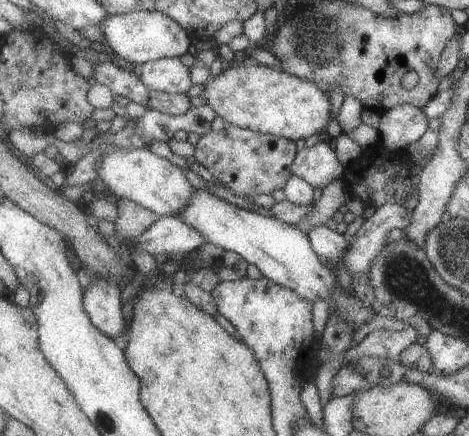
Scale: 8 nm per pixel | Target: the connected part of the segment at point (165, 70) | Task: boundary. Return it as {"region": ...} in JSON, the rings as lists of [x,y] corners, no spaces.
{"region":[[[181,57],[162,58],[134,65],[135,74],[152,91],[185,94],[191,90],[191,70]]]}

